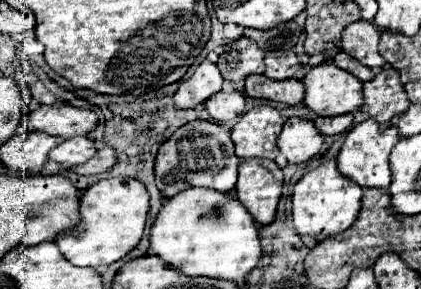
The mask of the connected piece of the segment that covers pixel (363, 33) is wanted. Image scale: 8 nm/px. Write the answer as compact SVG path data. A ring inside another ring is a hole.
M355 21L343 29L341 47L353 59L369 69L381 69L385 65L383 57L377 51L379 45L379 29L375 29L369 21Z

